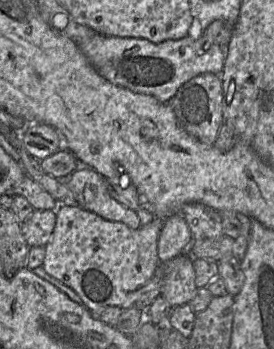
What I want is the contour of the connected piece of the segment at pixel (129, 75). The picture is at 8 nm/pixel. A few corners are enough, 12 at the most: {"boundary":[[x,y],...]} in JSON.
{"boundary":[[95,34],[79,47],[113,85],[168,103],[226,54],[204,34],[159,44]]}

